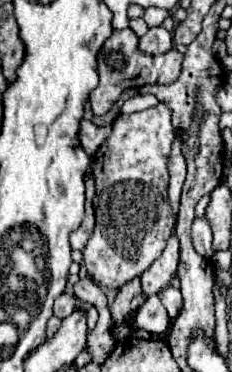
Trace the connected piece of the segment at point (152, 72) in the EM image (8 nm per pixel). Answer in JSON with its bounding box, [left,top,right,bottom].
[89,27,183,115]

